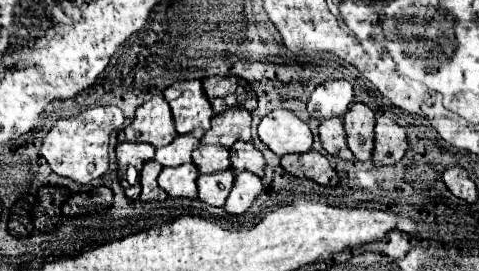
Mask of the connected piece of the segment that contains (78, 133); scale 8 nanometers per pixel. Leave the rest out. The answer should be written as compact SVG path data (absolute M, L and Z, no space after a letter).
M93 107L75 117L57 119L53 129L45 135L41 155L47 159L49 167L63 177L69 177L77 183L89 183L91 179L101 177L109 167L107 147L111 131L123 125L125 117L119 107Z

